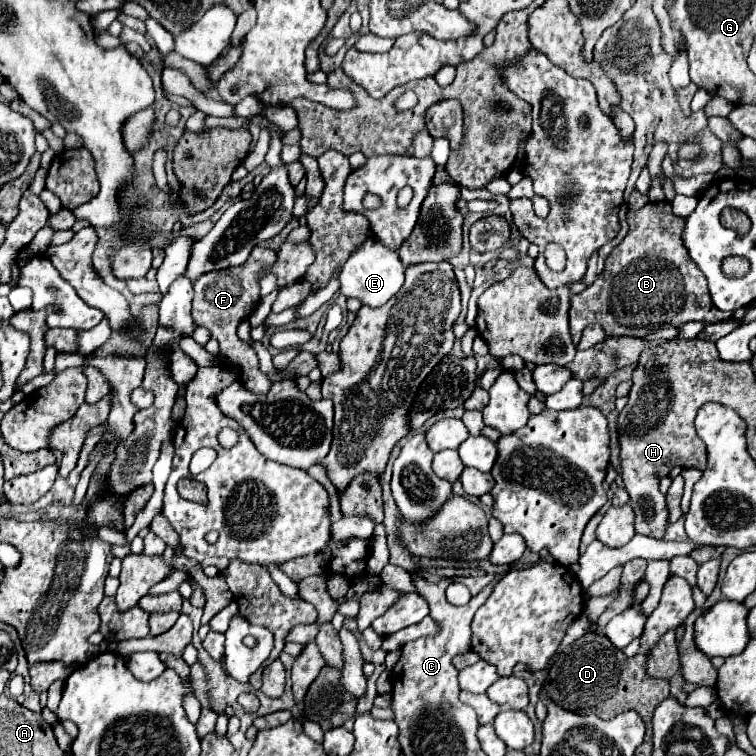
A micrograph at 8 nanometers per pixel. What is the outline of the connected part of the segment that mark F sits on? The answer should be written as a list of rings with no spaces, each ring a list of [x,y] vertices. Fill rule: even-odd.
[[[256,246],[242,266],[232,266],[232,268],[224,268],[224,270],[206,272],[194,282],[194,302],[192,302],[194,324],[204,326],[204,328],[210,330],[212,338],[216,338],[222,346],[222,358],[224,360],[234,360],[234,364],[242,366],[242,372],[244,372],[242,382],[252,392],[258,392],[258,394],[268,392],[272,382],[268,380],[266,374],[260,372],[256,352],[250,346],[244,346],[244,342],[236,336],[236,328],[260,304],[260,272],[270,268],[276,262],[276,256],[278,256],[276,250]]]

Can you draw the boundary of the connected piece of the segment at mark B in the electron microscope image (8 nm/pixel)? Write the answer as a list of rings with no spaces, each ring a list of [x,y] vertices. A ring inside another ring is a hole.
[[[648,202],[640,210],[630,210],[626,220],[628,234],[606,258],[602,274],[570,300],[569,328],[574,344],[590,324],[602,324],[608,336],[646,336],[658,328],[682,326],[692,320],[712,324],[732,316],[712,304],[706,278],[682,242],[686,220],[672,212],[670,202]]]

